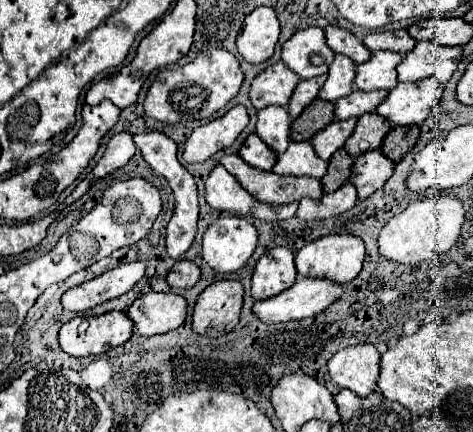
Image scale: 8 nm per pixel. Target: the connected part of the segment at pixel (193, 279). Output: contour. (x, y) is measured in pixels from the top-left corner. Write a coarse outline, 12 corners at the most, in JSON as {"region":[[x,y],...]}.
{"region":[[179,260],[165,282],[171,288],[191,288],[199,268],[191,260]]}

